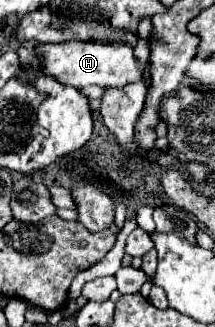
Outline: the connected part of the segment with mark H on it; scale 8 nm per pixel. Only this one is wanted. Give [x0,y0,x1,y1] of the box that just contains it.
[18,42,146,88]

